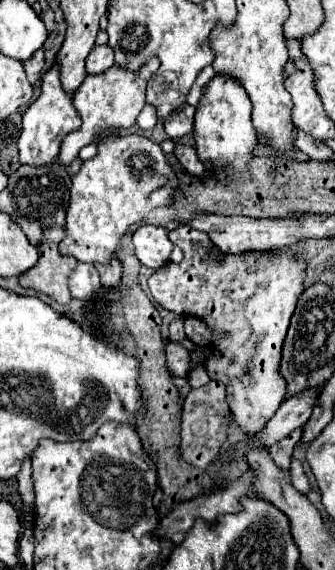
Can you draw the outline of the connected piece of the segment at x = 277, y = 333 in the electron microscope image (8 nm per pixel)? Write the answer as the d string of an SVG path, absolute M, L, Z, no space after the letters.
M178 227L170 231L170 237L172 237L172 243L184 251L184 261L164 265L148 279L152 297L162 307L174 313L196 315L216 333L224 331L228 335L224 339L222 337L214 339L212 355L206 361L206 369L210 379L222 381L226 385L226 395L228 395L226 399L238 425L246 433L252 433L252 429L260 429L260 425L264 425L264 421L272 417L280 401L284 401L286 397L286 379L280 375L282 345L290 325L290 317L296 309L296 301L304 289L302 281L304 281L306 263L302 257L290 257L288 253L284 253L282 257L272 257L268 253L244 253L240 257L222 255L222 259L216 261L208 257L208 249L212 241L206 233L196 231L192 227Z

